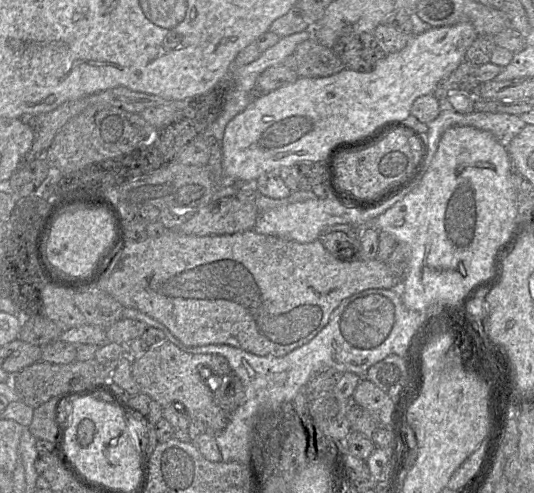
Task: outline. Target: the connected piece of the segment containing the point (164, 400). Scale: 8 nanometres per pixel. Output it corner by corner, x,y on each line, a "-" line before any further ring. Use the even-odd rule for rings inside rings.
166,339
138,358
131,358
132,377
143,392
155,400
161,407
178,404
183,407
191,420
202,421
214,433
221,432
228,424
231,413
220,407
214,400
213,393
205,386
200,370
210,368
222,376
231,372
228,361
217,354
191,354
182,351

